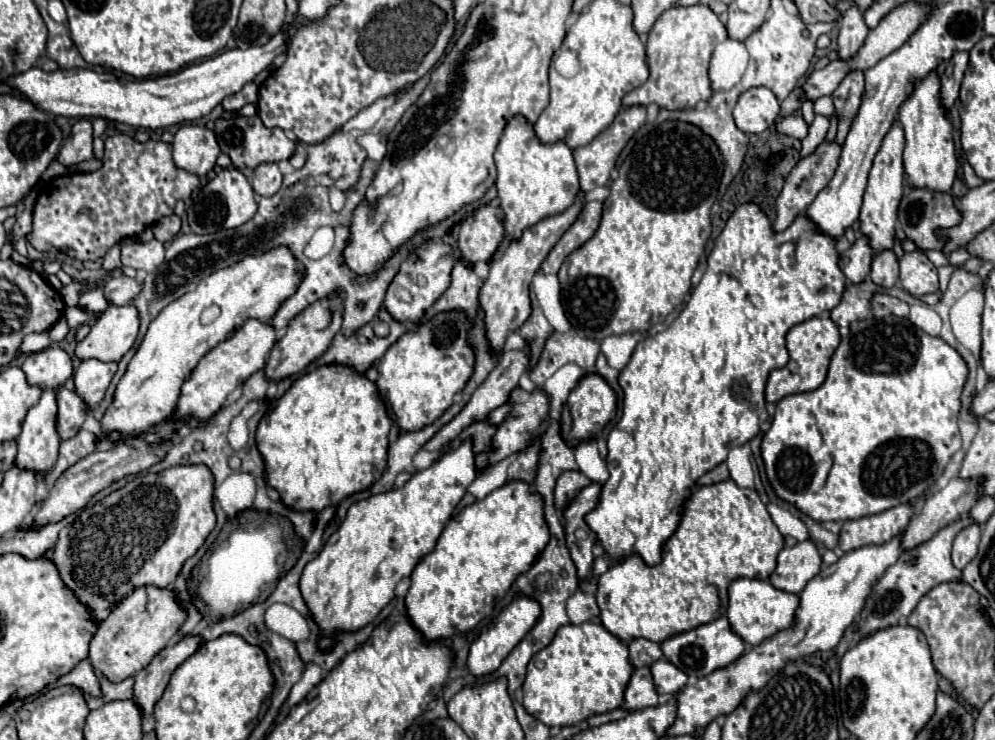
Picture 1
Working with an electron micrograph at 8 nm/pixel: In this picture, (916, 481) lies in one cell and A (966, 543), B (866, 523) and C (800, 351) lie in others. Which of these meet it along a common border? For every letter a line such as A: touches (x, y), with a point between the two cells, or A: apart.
A: apart
B: touches (876, 512)
C: touches (821, 383)

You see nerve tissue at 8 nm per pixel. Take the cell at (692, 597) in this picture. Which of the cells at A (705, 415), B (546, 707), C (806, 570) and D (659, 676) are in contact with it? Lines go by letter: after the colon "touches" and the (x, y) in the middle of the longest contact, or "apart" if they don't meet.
A: touches (663, 543)
B: touches (611, 632)
C: touches (776, 563)
D: apart

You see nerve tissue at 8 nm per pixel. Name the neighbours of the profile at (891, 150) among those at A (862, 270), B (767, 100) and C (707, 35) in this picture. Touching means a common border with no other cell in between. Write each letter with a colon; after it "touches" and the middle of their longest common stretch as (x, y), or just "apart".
A: touches (868, 239)
B: apart
C: apart

